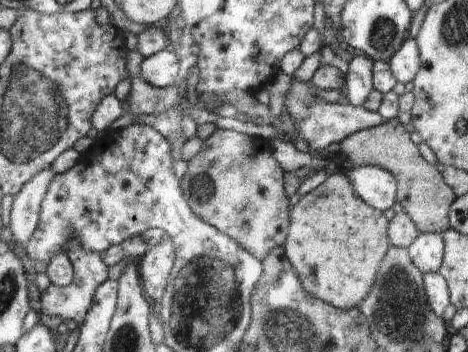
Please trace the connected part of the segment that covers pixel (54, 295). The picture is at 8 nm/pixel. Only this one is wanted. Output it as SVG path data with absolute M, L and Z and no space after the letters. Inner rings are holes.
M72 240L72 244L68 244L68 252L74 267L76 268L76 276L73 284L68 288L61 288L53 285L42 295L42 313L48 316L60 316L67 322L69 320L76 320L84 325L88 320L89 313L95 307L96 294L105 283L110 280L110 268L106 266L106 262L102 260L100 253L90 252L82 246L80 240Z

